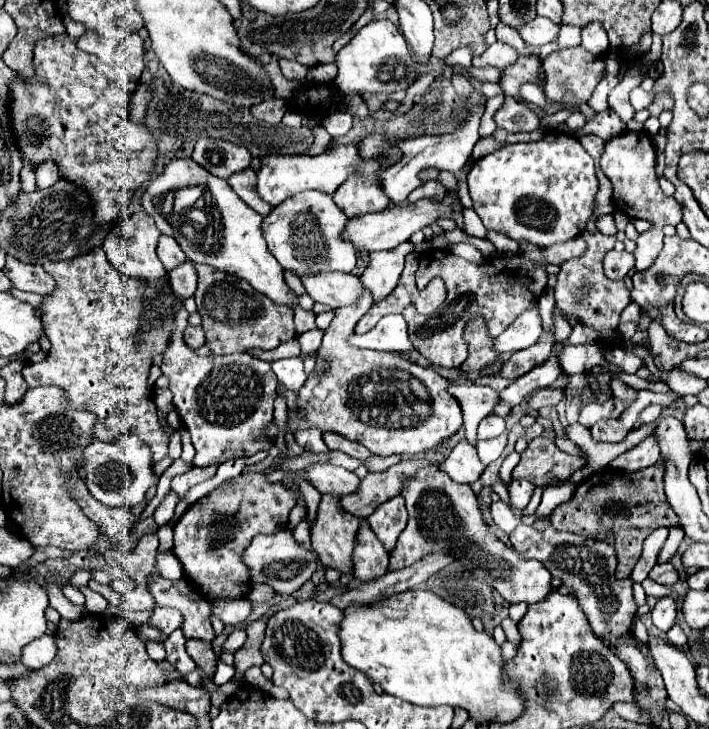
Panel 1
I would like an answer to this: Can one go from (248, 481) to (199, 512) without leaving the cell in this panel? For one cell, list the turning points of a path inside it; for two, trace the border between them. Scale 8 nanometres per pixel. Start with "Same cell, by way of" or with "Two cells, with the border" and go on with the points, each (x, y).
Same cell, by way of (227, 499)

